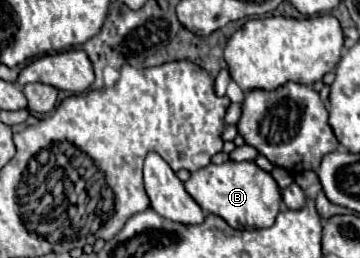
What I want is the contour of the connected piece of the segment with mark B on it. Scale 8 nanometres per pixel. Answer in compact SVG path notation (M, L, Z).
M226 161L222 165L210 163L190 175L184 183L190 197L206 211L222 217L234 229L250 227L272 227L280 211L280 189L270 173L256 167L254 161Z

